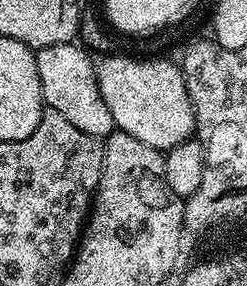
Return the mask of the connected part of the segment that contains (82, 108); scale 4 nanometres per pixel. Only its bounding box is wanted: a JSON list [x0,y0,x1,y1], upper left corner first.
[36,41,116,140]

